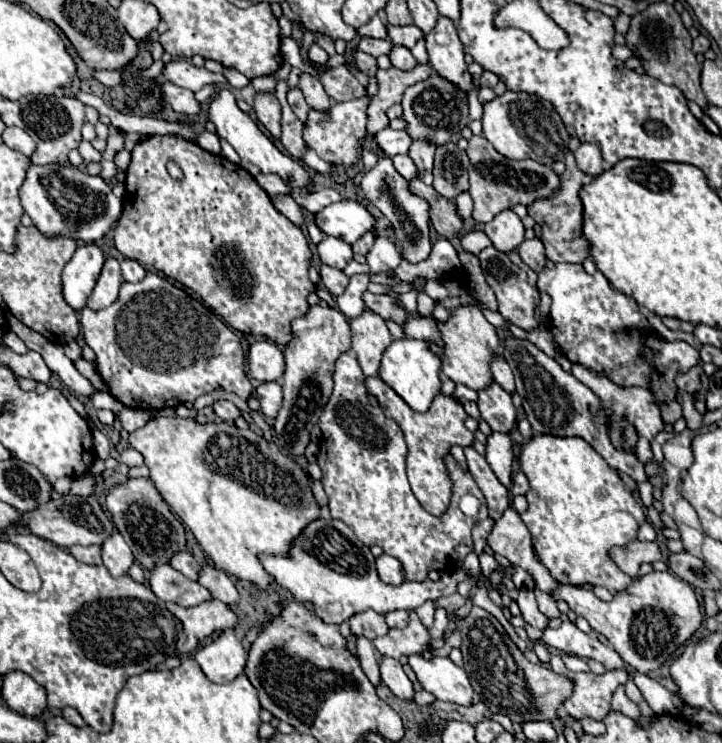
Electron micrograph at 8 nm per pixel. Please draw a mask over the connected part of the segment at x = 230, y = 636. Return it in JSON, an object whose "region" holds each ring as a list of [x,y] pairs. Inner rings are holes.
{"region":[[[223,631],[213,643],[195,653],[195,661],[213,683],[229,683],[243,673],[247,651],[233,631]]]}

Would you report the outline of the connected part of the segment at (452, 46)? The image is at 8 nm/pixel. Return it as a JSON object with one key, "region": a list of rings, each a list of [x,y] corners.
{"region":[[[439,17],[437,25],[425,35],[431,67],[447,81],[457,85],[463,93],[473,89],[473,77],[467,71],[463,59],[463,45],[457,37],[455,23],[447,17]]]}

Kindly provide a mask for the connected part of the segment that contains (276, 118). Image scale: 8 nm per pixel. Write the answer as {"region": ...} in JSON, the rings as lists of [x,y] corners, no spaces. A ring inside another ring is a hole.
{"region":[[[257,93],[255,95],[255,115],[271,133],[271,137],[281,139],[281,103],[271,93]]]}

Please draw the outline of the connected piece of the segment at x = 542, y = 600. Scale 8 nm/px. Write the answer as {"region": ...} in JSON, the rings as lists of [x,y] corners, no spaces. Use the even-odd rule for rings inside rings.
{"region":[[[535,589],[535,597],[537,597],[537,605],[539,605],[543,615],[547,615],[549,619],[557,619],[561,615],[561,611],[557,607],[557,601],[549,593],[543,593],[543,591]]]}

